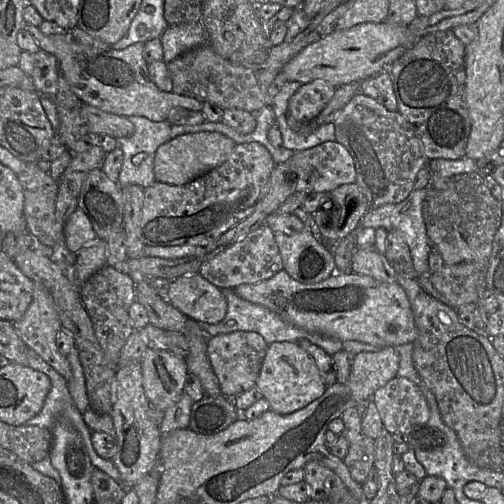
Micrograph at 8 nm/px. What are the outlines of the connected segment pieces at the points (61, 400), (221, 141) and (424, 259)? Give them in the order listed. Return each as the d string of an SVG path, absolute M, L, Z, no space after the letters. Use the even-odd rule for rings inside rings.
M30 348L27 350L26 366L29 366L34 370L43 372L44 374L49 376L51 380L51 389L46 397L42 410L37 415L29 419L25 425L35 425L51 430L58 420L63 419L67 421L81 435L81 438L83 440L83 443L85 445L86 451L93 467L102 470L106 474L111 476L114 480L122 482L121 475L117 467L115 466L113 460L105 459L99 454L97 454L91 439L92 430L90 430L90 428L85 423L82 413L76 408L68 390L67 380Z
M218 132L177 136L157 148L154 156L155 179L169 185L184 185L224 163L235 145L233 140Z
M427 188L413 189L408 197L400 203L386 204L378 208L369 209L362 217L359 225L373 229L384 228L386 231L398 231L401 233L403 240L409 246L414 269L417 272L416 278L422 290L441 302L440 293L433 287L429 280L429 263L428 256L432 245L426 233L426 227L422 216L422 203L427 193Z

